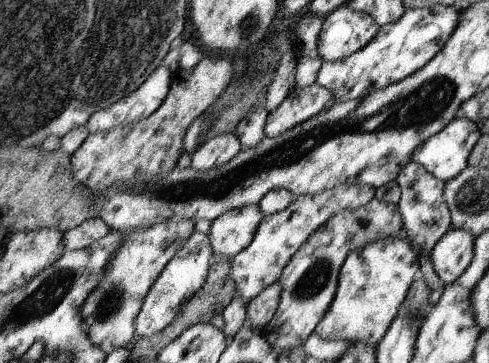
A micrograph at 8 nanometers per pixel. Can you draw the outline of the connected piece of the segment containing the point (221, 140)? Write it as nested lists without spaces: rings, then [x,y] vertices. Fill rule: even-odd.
[[[234,133],[218,135],[193,152],[190,167],[198,172],[220,168],[230,162],[241,150],[241,142]]]

